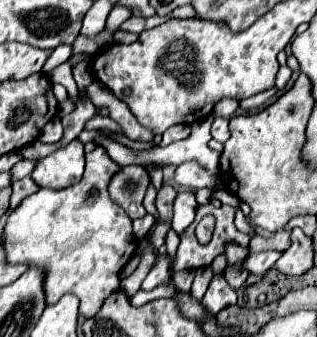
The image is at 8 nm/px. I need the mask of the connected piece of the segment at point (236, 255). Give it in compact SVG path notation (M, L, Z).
M230 245L226 251L228 251L228 253L226 253L228 265L242 265L242 261L246 259L246 251L244 251L242 247L236 247L236 245L232 247L232 245Z

